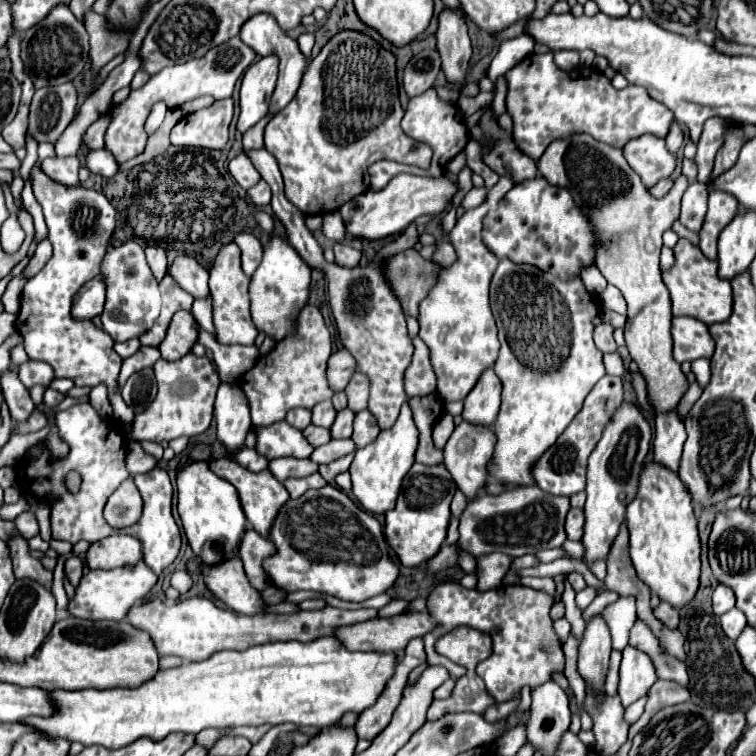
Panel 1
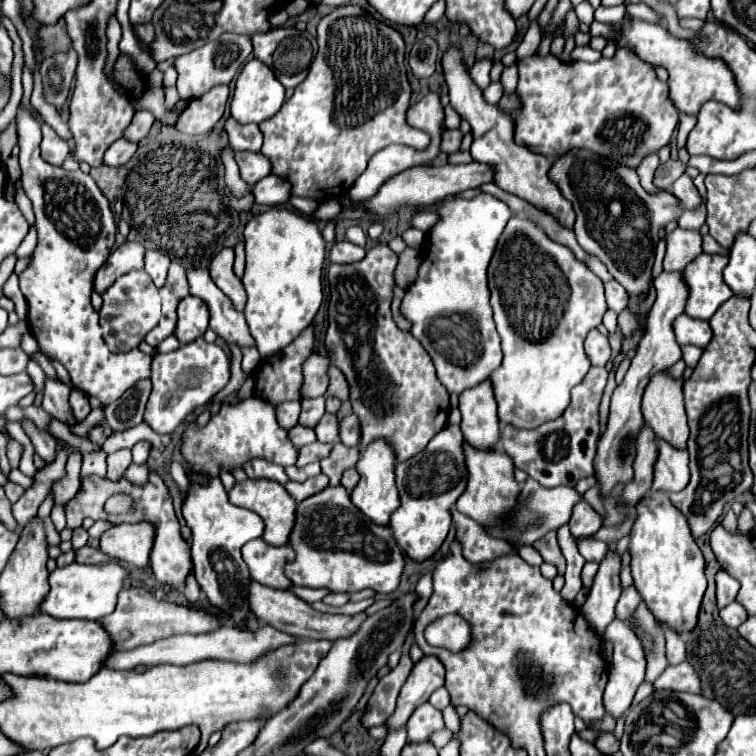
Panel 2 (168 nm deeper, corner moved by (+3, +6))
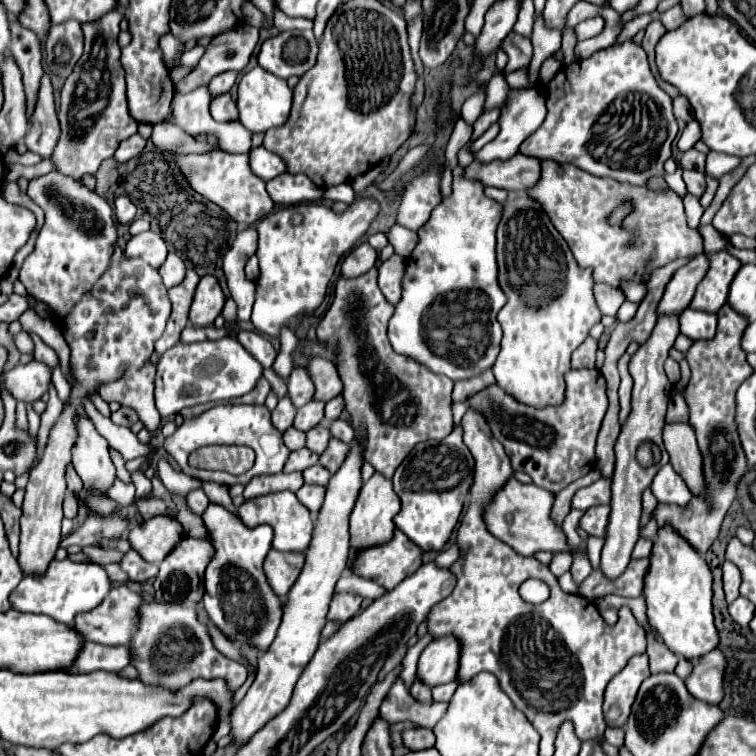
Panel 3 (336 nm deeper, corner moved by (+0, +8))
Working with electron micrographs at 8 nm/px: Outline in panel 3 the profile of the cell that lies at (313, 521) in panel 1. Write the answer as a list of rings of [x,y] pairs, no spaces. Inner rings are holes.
[[[394,528],[394,536],[388,542],[358,550],[354,554],[350,570],[360,578],[374,580],[382,584],[382,588],[392,590],[406,576],[416,572],[420,564],[422,550],[414,542],[410,542],[398,528]]]

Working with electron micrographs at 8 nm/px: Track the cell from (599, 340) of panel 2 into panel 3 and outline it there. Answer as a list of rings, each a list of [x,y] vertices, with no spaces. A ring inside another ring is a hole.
[[[592,336],[586,338],[572,354],[572,368],[596,368],[596,352],[598,340]]]

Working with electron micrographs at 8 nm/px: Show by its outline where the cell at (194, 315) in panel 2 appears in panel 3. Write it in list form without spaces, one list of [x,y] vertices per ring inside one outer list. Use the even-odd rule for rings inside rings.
[[[204,276],[196,288],[190,306],[190,324],[198,328],[212,326],[222,306],[224,306],[224,294],[220,290],[220,284],[212,276]]]

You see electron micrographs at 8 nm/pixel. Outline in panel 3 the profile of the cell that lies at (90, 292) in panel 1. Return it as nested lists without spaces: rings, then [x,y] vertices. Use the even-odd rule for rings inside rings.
[[[142,232],[138,236],[132,236],[126,244],[124,256],[132,258],[132,256],[140,256],[140,260],[148,262],[152,268],[158,268],[164,258],[168,254],[168,246],[162,240],[162,236],[158,236],[156,232]]]

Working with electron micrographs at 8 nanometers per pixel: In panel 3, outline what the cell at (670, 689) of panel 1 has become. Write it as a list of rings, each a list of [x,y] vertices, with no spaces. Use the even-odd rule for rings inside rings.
[[[712,650],[706,656],[698,658],[692,674],[684,680],[684,684],[698,700],[704,700],[708,704],[720,704],[724,668],[726,668],[726,660],[722,652]]]

